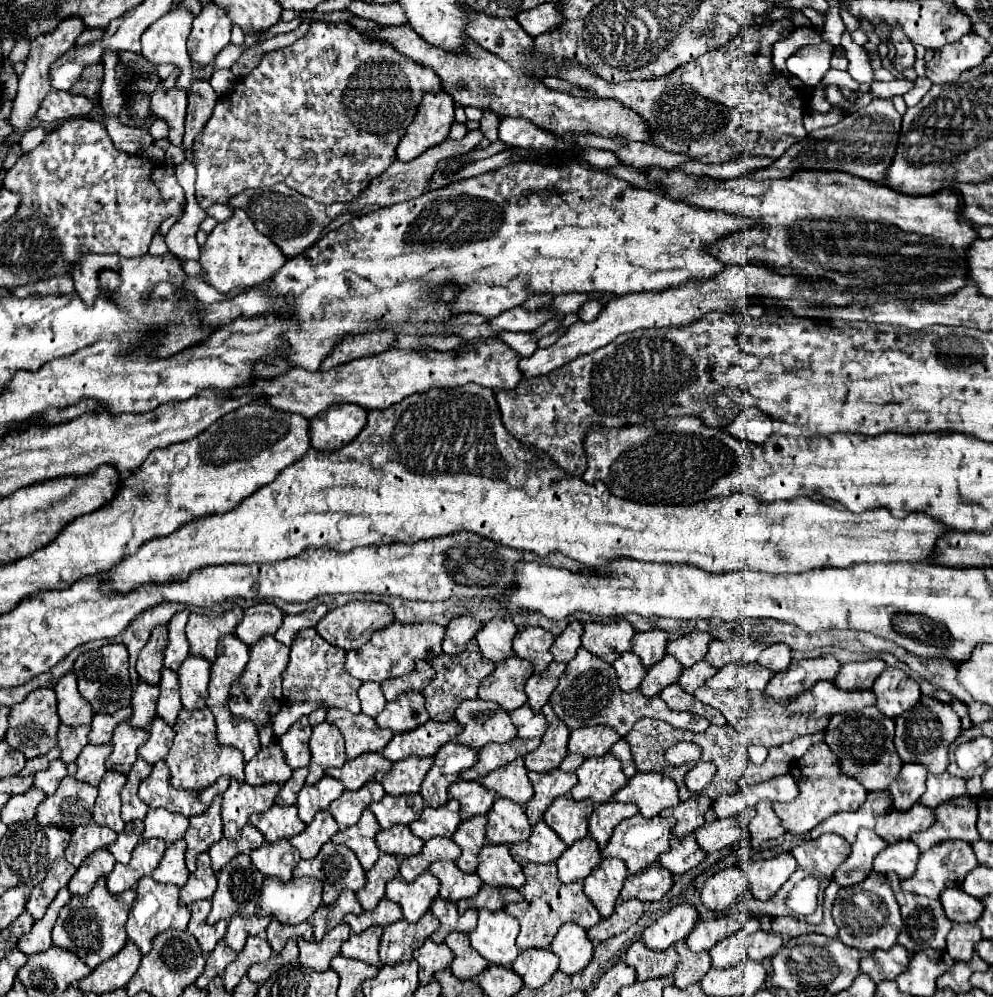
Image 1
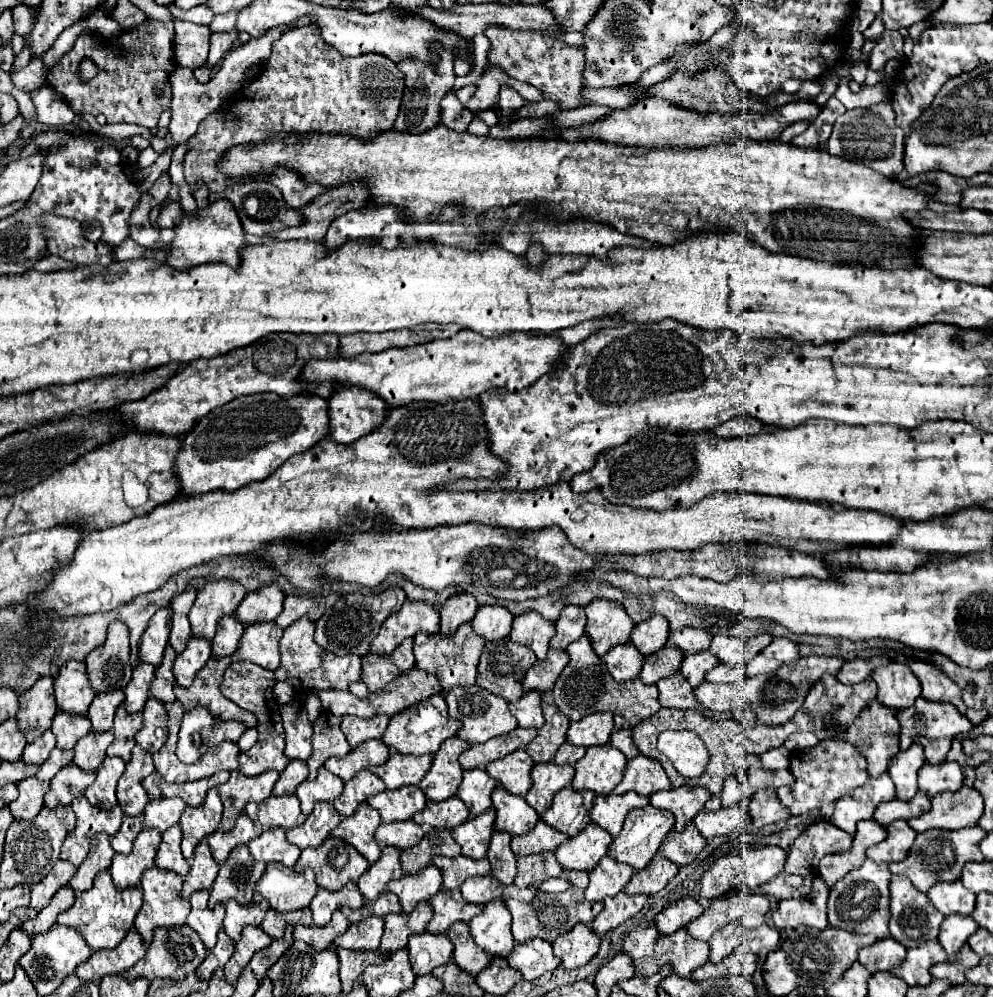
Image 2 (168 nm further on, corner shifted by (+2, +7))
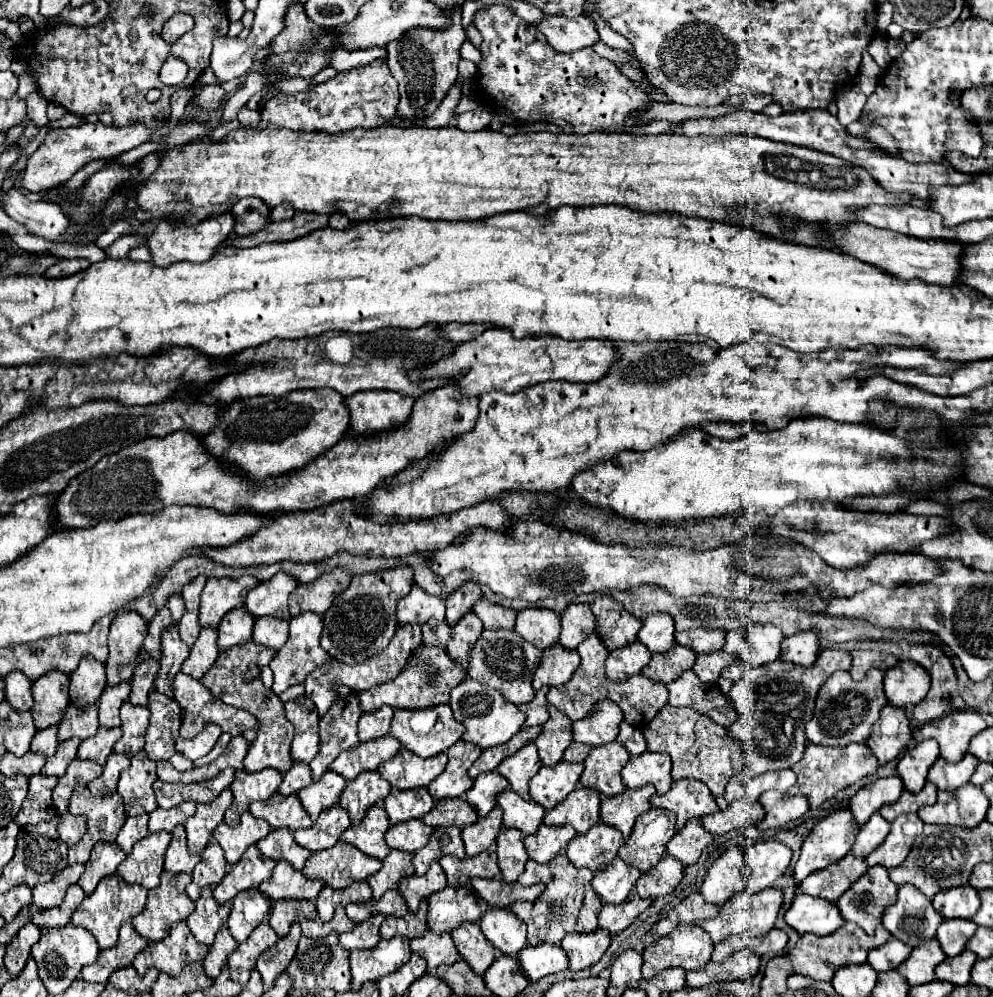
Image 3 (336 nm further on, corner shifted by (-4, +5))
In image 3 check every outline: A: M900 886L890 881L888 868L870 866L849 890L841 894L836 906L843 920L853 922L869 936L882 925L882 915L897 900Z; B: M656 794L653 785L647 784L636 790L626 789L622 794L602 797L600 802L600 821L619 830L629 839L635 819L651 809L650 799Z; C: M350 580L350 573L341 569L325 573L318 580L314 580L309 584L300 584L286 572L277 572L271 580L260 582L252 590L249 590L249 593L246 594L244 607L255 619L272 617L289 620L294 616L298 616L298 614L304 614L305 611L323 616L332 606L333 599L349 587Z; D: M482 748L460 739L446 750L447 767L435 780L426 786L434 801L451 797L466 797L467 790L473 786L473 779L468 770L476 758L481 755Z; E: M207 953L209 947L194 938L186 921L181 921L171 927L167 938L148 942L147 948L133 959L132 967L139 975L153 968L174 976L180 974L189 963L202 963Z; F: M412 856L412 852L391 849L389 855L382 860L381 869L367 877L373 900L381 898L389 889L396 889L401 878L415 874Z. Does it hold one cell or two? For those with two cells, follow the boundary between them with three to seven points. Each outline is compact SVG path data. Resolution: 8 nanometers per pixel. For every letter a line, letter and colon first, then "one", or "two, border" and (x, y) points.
A: one
B: one
C: two, border (298, 583), (287, 597), (287, 608), (292, 616)
D: one
E: one
F: one

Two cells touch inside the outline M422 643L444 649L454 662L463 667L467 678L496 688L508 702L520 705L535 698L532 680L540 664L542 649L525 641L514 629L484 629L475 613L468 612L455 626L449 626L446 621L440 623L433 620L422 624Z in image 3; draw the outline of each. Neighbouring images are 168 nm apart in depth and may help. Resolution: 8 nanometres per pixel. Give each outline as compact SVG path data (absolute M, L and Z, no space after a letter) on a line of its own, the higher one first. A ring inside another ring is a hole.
M468 612L458 624L449 626L429 620L422 624L422 643L428 646L437 646L447 652L454 662L457 662L467 674L470 662L470 649L484 632L483 623L475 613Z
M484 629L477 643L470 649L467 678L496 688L503 698L516 705L531 702L535 698L532 680L542 656L542 649L536 648L512 630Z

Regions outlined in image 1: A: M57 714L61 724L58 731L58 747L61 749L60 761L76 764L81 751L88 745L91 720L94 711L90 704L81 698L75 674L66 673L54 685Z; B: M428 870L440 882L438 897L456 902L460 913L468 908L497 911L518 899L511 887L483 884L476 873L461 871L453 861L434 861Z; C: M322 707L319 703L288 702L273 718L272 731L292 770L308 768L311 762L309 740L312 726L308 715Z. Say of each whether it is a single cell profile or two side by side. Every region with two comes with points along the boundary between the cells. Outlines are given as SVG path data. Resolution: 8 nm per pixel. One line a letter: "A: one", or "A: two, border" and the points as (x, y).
A: two, border (62, 724), (72, 726), (90, 724)
B: two, border (483, 884), (471, 897), (455, 901)
C: two, border (307, 716), (305, 714), (302, 715), (278, 738)

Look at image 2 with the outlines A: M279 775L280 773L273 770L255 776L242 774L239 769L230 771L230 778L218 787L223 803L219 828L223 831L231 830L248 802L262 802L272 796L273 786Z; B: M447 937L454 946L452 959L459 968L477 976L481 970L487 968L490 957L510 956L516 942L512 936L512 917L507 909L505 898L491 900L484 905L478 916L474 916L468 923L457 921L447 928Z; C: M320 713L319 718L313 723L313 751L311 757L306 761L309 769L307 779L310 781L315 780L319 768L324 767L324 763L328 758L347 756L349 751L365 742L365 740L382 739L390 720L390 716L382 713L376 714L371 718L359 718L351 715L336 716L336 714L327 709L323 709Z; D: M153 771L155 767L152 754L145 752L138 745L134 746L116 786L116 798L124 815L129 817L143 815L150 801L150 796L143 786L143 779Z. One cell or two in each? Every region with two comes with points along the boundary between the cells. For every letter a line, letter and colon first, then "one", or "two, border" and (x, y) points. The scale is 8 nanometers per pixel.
A: one
B: two, border (468, 923), (471, 938), (490, 956)
C: two, border (342, 717), (340, 729), (352, 748)
D: one

